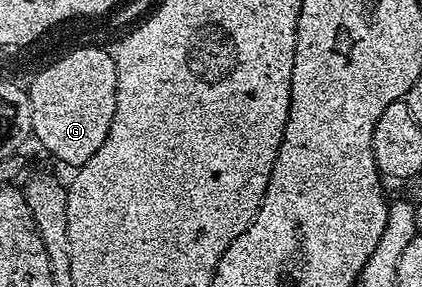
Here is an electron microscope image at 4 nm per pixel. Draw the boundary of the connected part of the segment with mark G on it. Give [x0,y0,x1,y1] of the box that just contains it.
[28,45,118,169]

